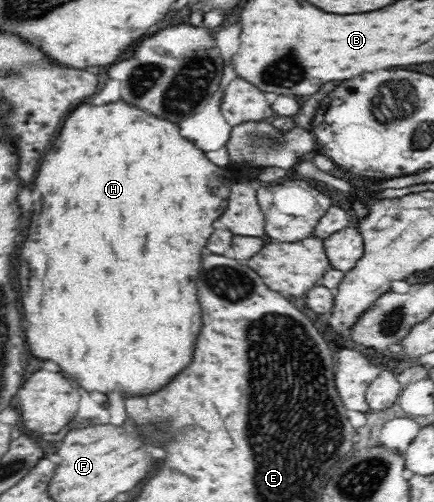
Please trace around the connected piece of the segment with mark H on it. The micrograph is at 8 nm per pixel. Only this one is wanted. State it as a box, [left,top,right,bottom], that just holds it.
[20,102,231,398]

